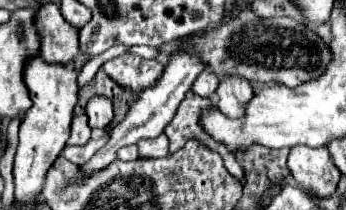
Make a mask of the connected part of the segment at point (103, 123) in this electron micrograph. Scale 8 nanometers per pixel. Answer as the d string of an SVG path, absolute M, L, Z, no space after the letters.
M104 96L92 98L88 102L88 106L86 106L86 116L90 120L88 122L90 128L104 130L112 122L112 118L114 118L114 114L112 114L112 102L108 98L104 98Z

